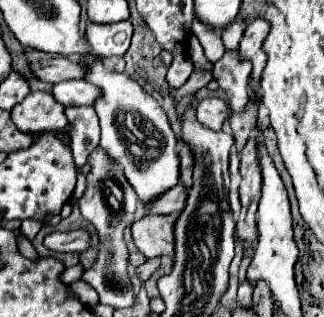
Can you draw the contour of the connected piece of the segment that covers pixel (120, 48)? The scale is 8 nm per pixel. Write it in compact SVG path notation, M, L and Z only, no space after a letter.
M121 21L121 23L109 23L109 25L99 25L99 23L87 23L85 37L87 43L91 45L91 51L99 57L121 57L129 49L133 35L133 25L131 21Z

